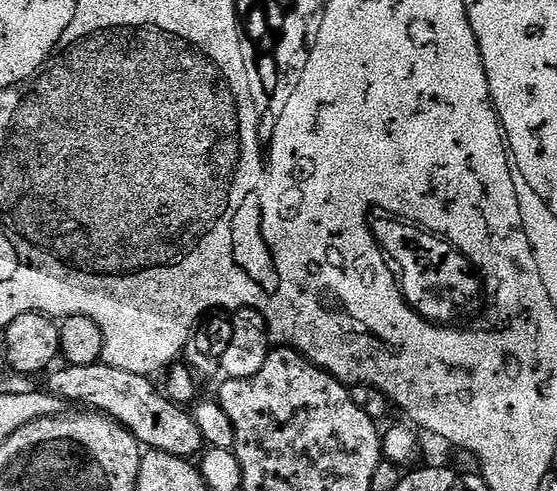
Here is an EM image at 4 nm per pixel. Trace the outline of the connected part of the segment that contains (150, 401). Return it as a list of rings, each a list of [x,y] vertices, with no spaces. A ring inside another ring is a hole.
[[[100,360],[81,367],[63,364],[52,369],[46,378],[45,389],[48,394],[56,394],[64,403],[80,402],[83,405],[80,407],[106,414],[114,422],[123,425],[137,439],[140,447],[169,452],[188,460],[194,459],[194,454],[199,456],[204,453],[205,441],[192,411],[171,401],[160,387],[159,391],[151,383],[154,381],[148,375],[125,372],[121,368],[107,366]]]

